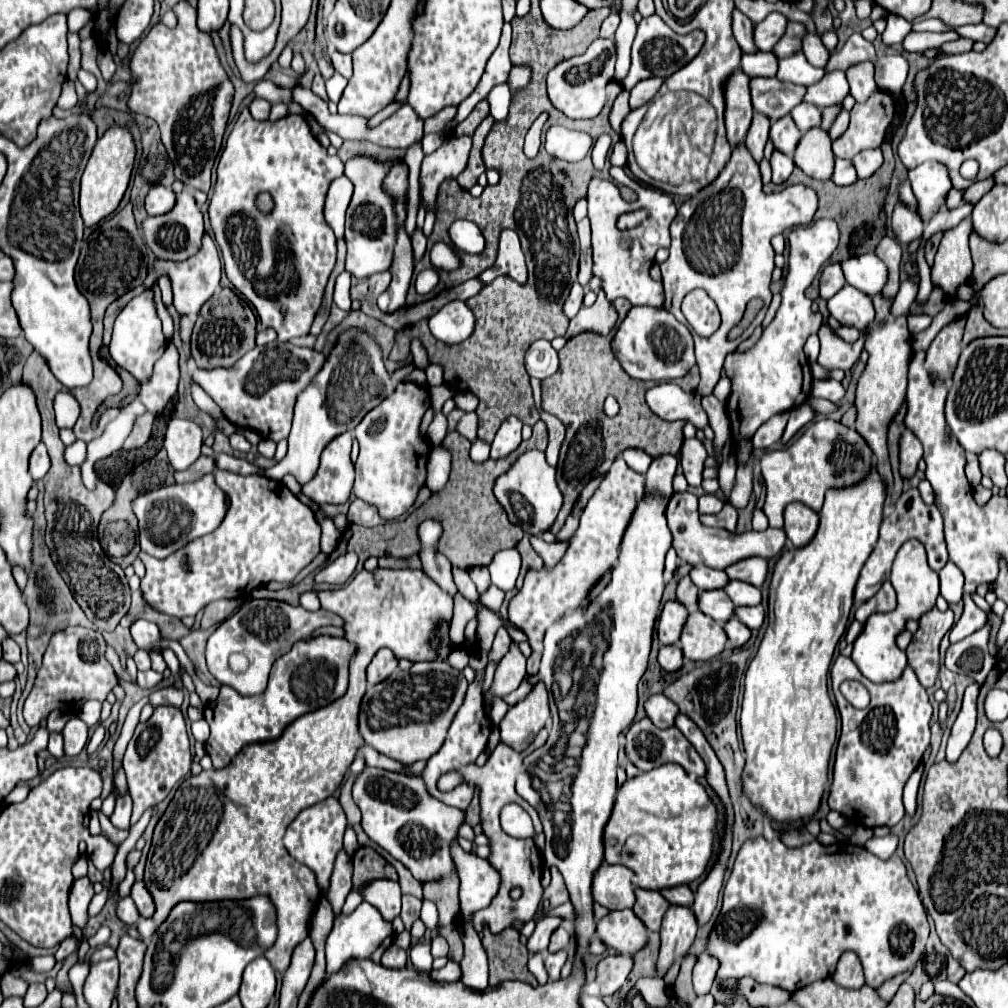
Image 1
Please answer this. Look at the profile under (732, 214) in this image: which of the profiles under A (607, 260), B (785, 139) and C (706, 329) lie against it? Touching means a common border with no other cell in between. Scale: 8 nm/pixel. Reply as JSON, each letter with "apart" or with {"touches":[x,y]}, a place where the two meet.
{"A":{"touches":[669,228]},"B":"apart","C":{"touches":[687,319]}}

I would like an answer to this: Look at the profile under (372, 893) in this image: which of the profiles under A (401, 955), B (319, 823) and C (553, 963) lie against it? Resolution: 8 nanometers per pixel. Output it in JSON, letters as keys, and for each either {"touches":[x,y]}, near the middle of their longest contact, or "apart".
{"A":"apart","B":"apart","C":"apart"}

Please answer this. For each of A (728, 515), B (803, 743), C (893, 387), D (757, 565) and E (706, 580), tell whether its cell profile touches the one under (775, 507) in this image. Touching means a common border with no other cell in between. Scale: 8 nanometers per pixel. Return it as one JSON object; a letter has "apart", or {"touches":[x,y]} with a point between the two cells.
{"A":"apart","B":{"touches":[843,488]},"C":{"touches":[867,443]},"D":"apart","E":"apart"}

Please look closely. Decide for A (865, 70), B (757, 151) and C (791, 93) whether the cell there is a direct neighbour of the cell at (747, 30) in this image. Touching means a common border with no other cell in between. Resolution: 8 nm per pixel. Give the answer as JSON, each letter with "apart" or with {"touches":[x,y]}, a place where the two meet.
{"A":"apart","B":"apart","C":"apart"}

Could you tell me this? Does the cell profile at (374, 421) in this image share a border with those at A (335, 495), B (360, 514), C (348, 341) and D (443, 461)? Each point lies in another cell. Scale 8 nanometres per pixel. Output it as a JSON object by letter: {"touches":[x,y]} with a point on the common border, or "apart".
{"A":{"touches":[354,478]},"B":{"touches":[372,505]},"C":{"touches":[375,406]},"D":{"touches":[426,465]}}

